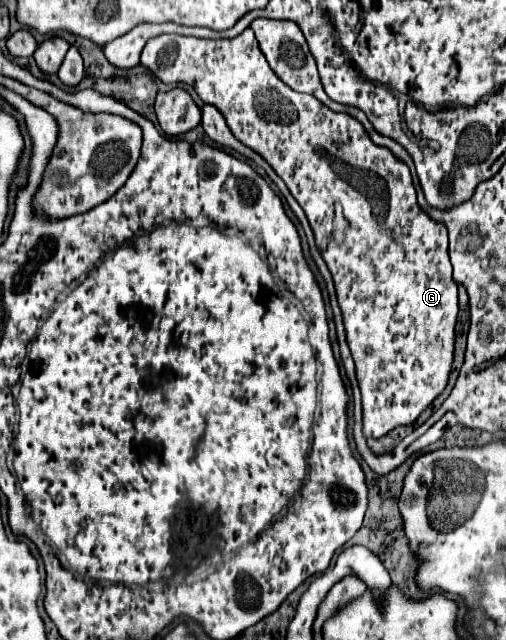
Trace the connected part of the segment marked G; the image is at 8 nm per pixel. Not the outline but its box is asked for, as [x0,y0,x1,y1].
[141,28,459,438]

